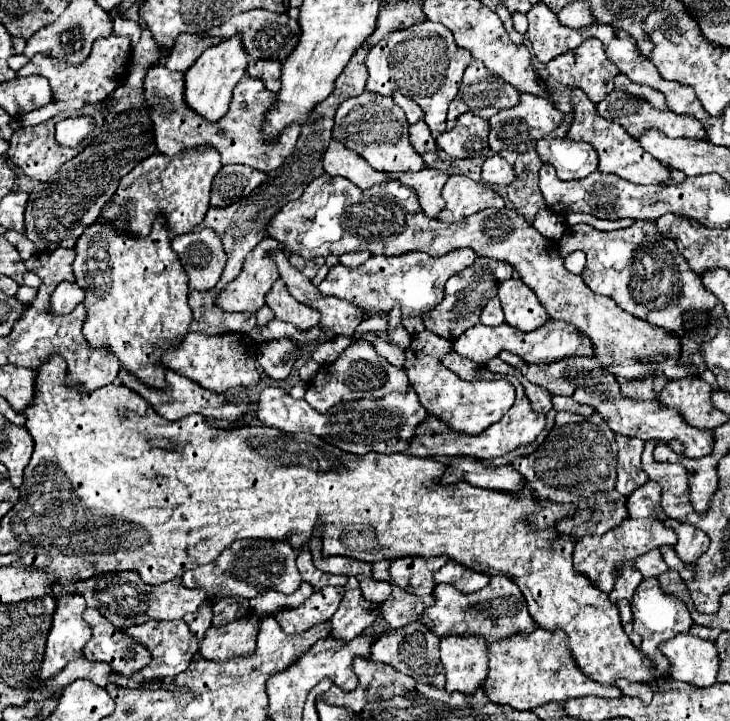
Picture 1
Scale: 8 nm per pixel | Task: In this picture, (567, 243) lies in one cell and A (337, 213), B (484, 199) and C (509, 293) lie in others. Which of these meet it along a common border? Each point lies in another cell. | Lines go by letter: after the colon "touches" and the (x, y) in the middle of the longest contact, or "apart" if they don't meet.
A: touches (626, 310)
B: apart
C: apart

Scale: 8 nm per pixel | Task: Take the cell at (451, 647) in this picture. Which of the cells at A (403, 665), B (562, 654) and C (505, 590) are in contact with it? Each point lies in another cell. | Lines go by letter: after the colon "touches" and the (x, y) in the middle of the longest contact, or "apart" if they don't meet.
A: touches (442, 664)
B: touches (487, 665)
C: touches (467, 634)

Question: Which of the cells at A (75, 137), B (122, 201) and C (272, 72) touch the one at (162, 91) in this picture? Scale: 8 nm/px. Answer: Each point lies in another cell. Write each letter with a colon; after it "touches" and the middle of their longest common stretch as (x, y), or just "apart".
A: apart
B: touches (194, 147)
C: touches (262, 82)

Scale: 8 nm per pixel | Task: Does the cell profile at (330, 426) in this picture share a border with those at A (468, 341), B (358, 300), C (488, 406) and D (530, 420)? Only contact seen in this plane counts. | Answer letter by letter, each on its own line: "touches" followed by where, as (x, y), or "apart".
A: apart
B: apart
C: touches (418, 399)
D: touches (413, 431)

